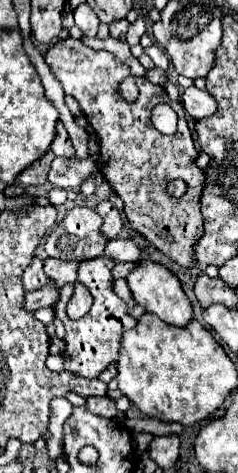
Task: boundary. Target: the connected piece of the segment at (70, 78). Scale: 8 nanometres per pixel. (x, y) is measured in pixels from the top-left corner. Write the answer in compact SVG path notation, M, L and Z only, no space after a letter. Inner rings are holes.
M65 39L55 43L45 61L49 63L55 79L61 83L65 95L79 101L89 125L99 137L99 157L101 173L113 191L125 203L125 215L129 225L141 233L149 243L153 243L163 255L173 259L181 267L195 265L195 245L203 237L203 215L199 209L199 197L205 181L205 171L195 165L197 149L187 127L185 109L179 101L171 101L161 85L137 77L139 99L135 103L125 103L119 97L119 83L123 77L131 75L129 67L119 61L109 51L95 51L85 47L79 39ZM159 103L169 103L179 115L179 127L173 137L161 135L151 123L151 109ZM173 179L185 179L187 191L183 197L173 197L167 193L167 185Z

